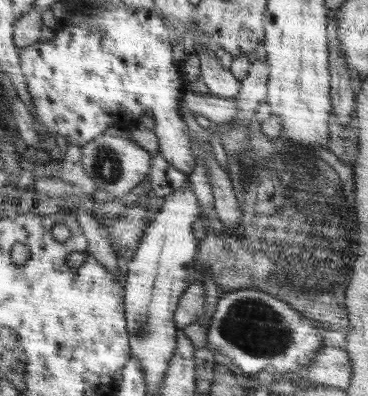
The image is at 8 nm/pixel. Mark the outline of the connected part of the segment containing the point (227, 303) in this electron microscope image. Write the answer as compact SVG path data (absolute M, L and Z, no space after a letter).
M241 288L220 296L207 329L209 349L227 356L250 376L269 364L275 368L279 378L288 372L298 372L300 368L306 368L325 346L315 320L255 288Z

